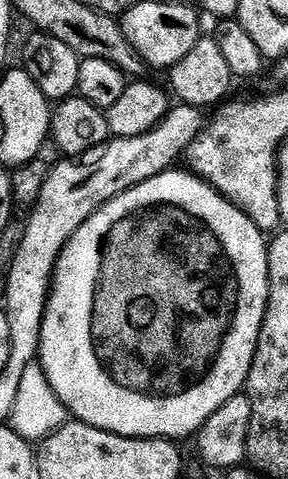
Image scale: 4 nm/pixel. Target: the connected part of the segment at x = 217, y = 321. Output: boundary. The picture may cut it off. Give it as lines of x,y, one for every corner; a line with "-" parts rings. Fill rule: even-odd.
167,170
161,173
159,176
153,177
151,180
147,180
142,184
138,184
135,187
128,188
127,191
121,192
122,199
118,200
115,196
107,202
101,203
99,207
92,212
87,221
80,225
77,232
73,233
71,239
65,244
63,251
60,253
60,259
56,266
54,273
54,287
51,289
48,297
48,308
44,312
44,321
42,322
42,330
40,331
40,349
38,351
38,364
43,368
44,376
48,380
49,386
52,388
54,394
59,398
67,408
67,411
71,413
73,417
81,424
89,424
94,426
98,430
106,430
107,432
113,432
119,436
138,436
141,438
167,438
170,440
179,441
180,436
192,436
195,437
199,433
202,425
205,424
216,411
224,405
230,397
237,395
247,385
248,375
250,374
250,366
254,362
254,354
256,353
256,347
258,346
258,338
260,337
260,331
262,330
262,322
264,321
264,315
266,314
266,306
268,305
268,244
266,243
265,233
260,231
260,227
257,226
251,218
242,210
238,210
232,203
228,201
221,194
216,191
211,184
207,184
205,180
200,179
199,176
193,174
191,171
183,170
184,172
174,172
175,170
-
150,200
170,200
170,202
176,202
176,204
182,204
184,208
136,208
138,204
148,204
-
180,212
192,212
192,232
196,232
198,240
180,240
186,250
190,248
190,254
188,252
180,252
180,264
172,264
172,220
176,220
176,216
180,216
-
104,228
128,228
128,234
124,236
124,240
130,242
130,248
132,248
132,260
116,260
116,256
108,256
108,260
104,260
104,256
96,256
96,244
98,244
98,238
104,236
-
117,328
120,331
120,336
108,336
112,331

